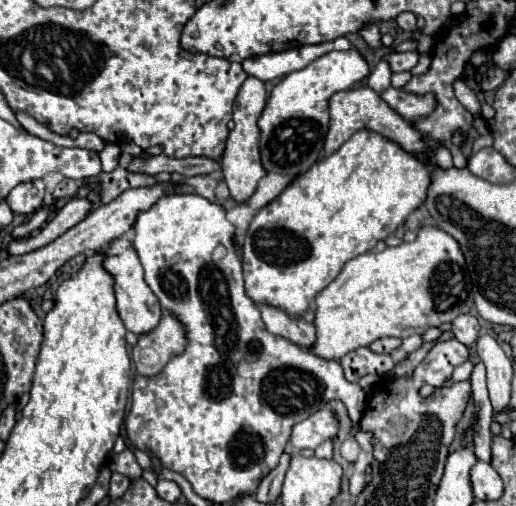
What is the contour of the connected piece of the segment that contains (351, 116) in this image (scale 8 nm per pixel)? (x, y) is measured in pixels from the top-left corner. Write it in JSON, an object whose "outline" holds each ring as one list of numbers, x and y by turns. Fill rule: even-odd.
{"outline":[[359,86,359,88,335,92,329,98,329,110,331,110,331,122,329,122,329,132,327,132,327,138,325,138,325,154,333,154,337,148,341,148,341,144,345,144,353,136,353,132,361,130,361,126,383,134,385,138,397,142,401,148,405,148,411,154,417,154,417,156,425,154,427,146,421,140,419,132,415,132,415,128,409,122,405,122,397,112,393,112,381,100,381,96,369,86]]}

